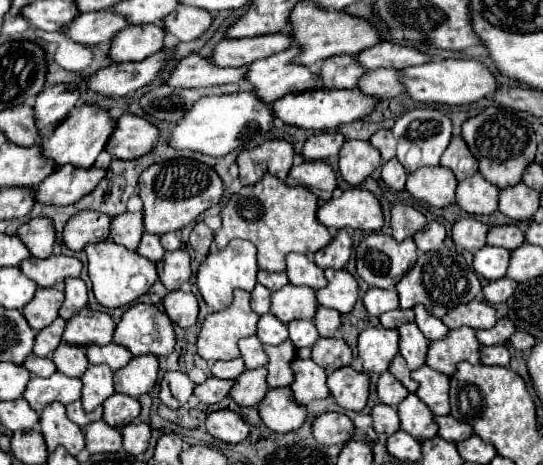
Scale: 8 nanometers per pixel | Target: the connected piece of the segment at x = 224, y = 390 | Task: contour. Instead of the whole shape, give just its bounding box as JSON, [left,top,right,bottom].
[195,377,233,405]

